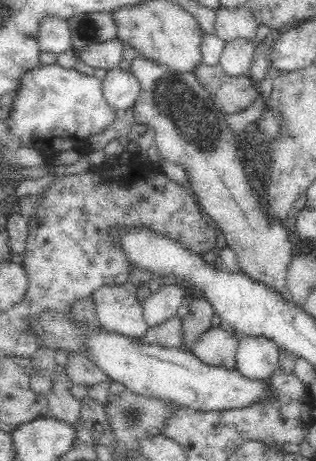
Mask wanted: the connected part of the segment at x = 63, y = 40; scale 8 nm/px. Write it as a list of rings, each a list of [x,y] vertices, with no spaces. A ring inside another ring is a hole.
[[[47,16],[39,26],[38,45],[41,51],[53,52],[56,55],[69,52],[73,50],[71,38],[68,21],[58,16],[53,16],[53,18]]]

